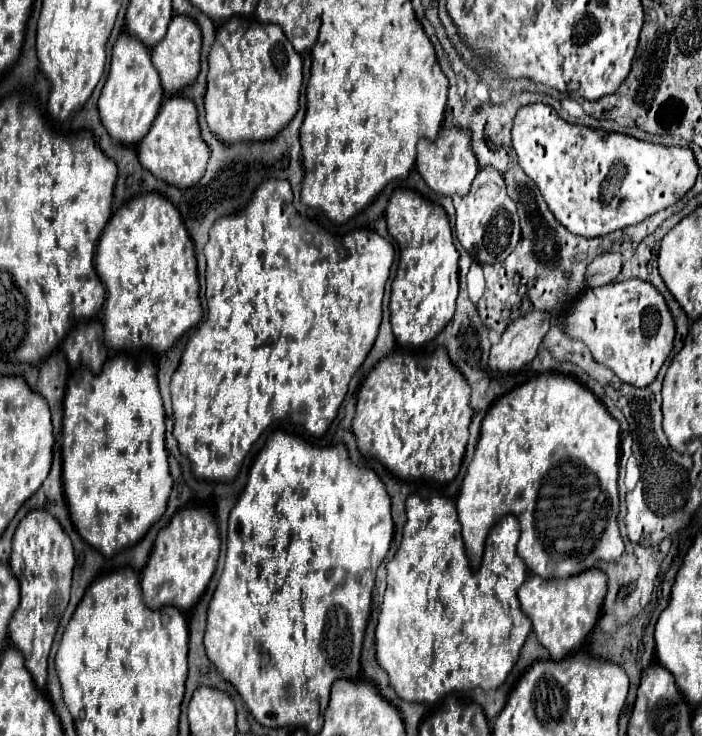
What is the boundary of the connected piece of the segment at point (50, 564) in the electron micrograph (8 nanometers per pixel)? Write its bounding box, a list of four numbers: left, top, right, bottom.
[10,510,74,692]

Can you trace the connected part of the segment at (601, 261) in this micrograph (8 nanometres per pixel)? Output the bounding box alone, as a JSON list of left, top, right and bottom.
[586,252,622,286]

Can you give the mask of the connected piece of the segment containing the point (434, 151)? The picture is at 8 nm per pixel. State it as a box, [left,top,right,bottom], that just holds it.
[416,128,478,196]

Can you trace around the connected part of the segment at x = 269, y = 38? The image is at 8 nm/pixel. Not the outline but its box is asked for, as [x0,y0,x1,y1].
[206,16,302,142]

